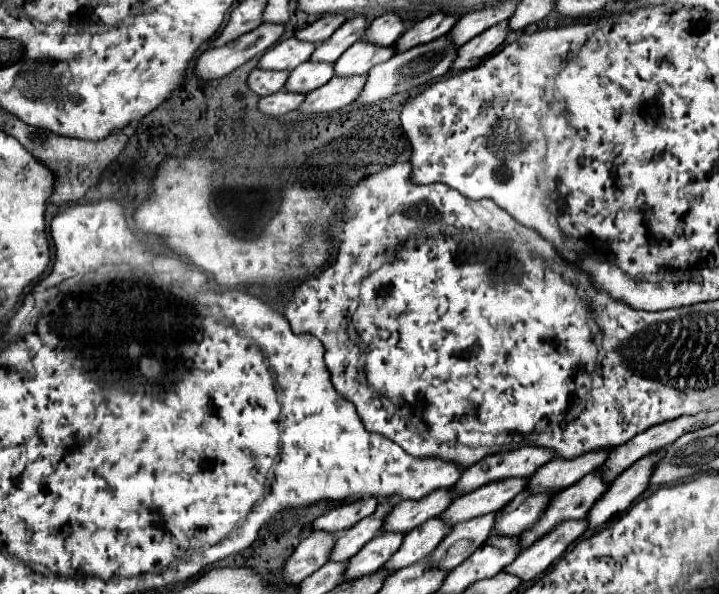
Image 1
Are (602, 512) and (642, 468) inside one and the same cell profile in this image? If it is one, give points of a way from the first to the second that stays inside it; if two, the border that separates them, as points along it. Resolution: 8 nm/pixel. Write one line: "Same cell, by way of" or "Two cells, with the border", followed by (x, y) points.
Same cell, by way of (627, 495)

